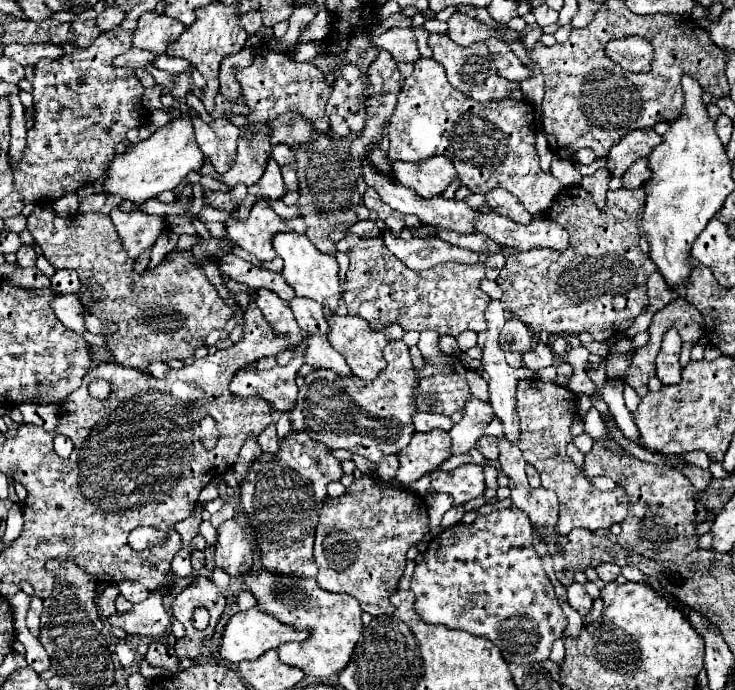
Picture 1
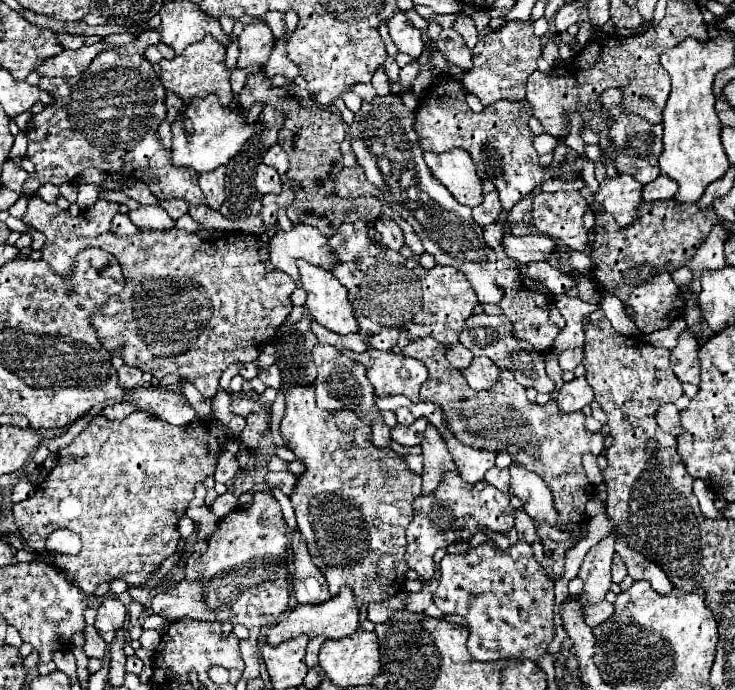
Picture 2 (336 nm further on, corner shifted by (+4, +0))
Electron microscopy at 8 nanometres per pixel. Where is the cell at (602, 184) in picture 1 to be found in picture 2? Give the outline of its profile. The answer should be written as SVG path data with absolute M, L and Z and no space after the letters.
M620 174L616 178L606 178L600 184L596 194L596 202L610 212L620 226L630 226L638 218L642 198L642 184L636 182L632 176Z

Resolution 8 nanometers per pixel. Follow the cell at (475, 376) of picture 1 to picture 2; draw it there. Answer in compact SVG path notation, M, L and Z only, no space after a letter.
M462 344L446 346L446 360L448 360L454 368L458 368L458 370L462 370L464 366L470 366L472 358L474 358L472 352L470 352L468 348L464 348Z

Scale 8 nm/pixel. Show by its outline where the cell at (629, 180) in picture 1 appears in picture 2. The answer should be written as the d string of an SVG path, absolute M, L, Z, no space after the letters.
M660 174L660 178L656 178L654 182L644 186L644 200L646 202L672 200L676 196L676 192L678 192L678 184L670 176Z

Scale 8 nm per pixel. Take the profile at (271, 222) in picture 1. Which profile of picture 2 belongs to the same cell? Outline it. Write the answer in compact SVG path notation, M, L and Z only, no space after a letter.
M292 226L288 232L278 230L278 234L270 238L268 252L272 264L294 280L300 278L296 266L300 258L326 270L338 264L338 258L332 256L332 248L328 246L328 238L314 226Z

